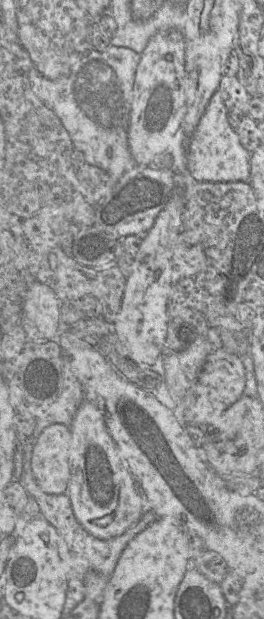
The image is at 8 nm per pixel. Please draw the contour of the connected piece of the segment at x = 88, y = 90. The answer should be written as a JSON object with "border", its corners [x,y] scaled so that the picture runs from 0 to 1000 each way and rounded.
{"border":[[[322,65],[265,94],[265,113],[216,129],[170,126],[117,99],[136,121],[110,121],[125,141],[167,170],[193,176],[254,210],[284,241],[303,242],[330,265],[383,271],[443,296],[473,278],[508,267],[485,229],[489,186],[504,158],[504,139],[534,87],[481,76],[417,73],[398,82],[371,82]]]}

